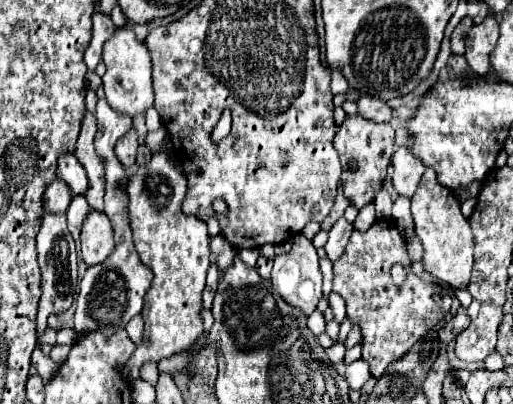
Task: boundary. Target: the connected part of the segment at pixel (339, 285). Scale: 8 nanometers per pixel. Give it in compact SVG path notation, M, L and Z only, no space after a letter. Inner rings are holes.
M377 221L367 233L353 231L343 257L333 263L333 291L345 299L349 321L361 329L361 359L369 363L369 371L375 379L379 379L393 361L399 361L421 335L433 329L451 307L451 295L445 289L425 283L411 271L407 271L403 285L393 285L389 271L395 263L411 269L405 239L399 229L387 221ZM437 291L441 291L439 303L431 299Z

